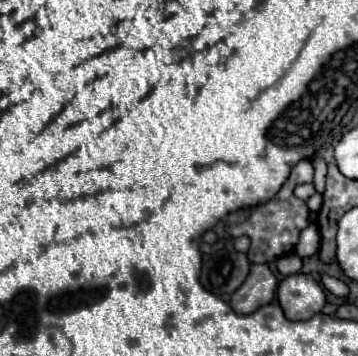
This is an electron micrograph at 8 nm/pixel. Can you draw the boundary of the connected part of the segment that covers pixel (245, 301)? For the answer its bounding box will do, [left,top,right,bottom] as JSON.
[231,264,277,314]

